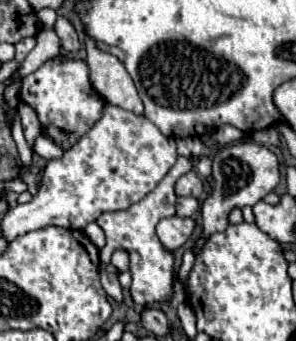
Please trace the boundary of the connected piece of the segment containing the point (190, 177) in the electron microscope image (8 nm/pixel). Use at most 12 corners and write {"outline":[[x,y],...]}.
{"outline":[[189,171],[177,181],[177,195],[199,197],[203,181],[195,171]]}

